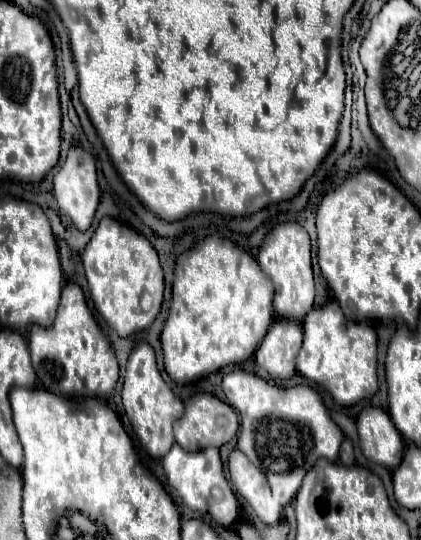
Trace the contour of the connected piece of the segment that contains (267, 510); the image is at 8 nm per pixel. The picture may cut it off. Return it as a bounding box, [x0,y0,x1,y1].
[228,448,282,524]

